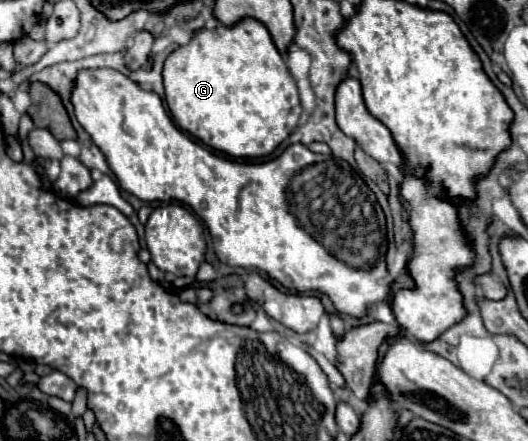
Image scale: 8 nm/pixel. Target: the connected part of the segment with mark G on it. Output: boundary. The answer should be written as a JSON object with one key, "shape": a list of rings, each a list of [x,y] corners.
{"shape":[[[241,18],[233,26],[217,24],[213,30],[197,30],[187,46],[175,48],[165,60],[163,82],[165,100],[177,124],[213,150],[233,158],[259,158],[271,154],[293,132],[303,112],[295,78],[283,62],[281,52],[275,48],[267,28],[255,18]]]}

